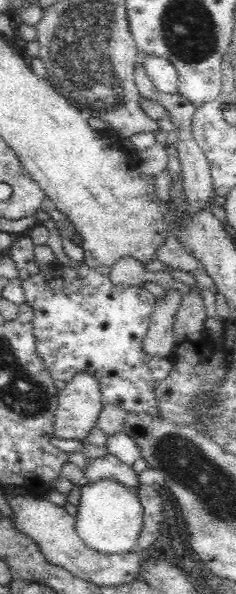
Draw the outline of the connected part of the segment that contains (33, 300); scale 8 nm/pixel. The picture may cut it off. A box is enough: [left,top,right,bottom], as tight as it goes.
[22,259,173,420]

